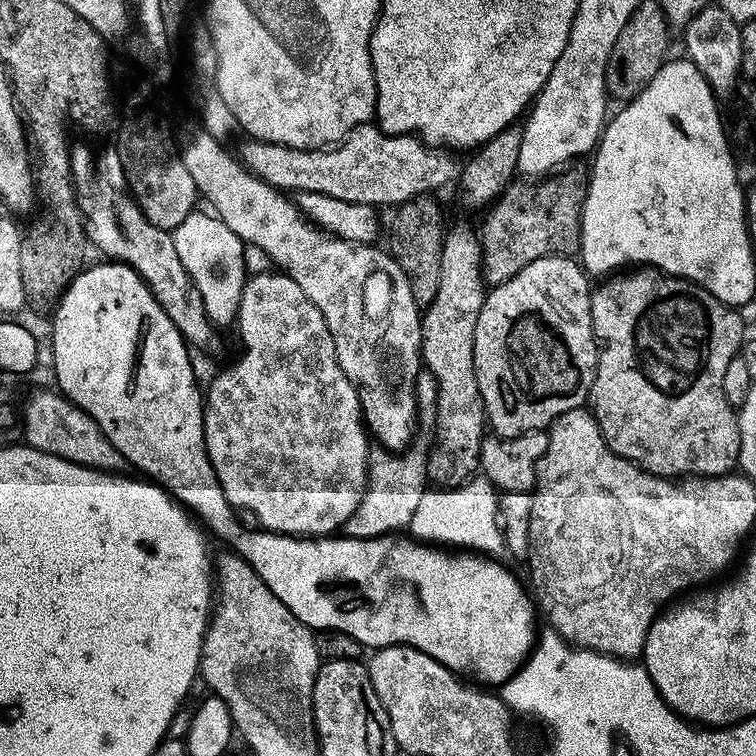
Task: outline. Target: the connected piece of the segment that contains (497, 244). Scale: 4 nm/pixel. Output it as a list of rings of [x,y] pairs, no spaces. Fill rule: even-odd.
[[[568,166],[535,182],[513,182],[493,200],[478,227],[485,285],[504,284],[522,266],[547,256],[575,257],[580,250],[580,215],[588,193],[589,169]]]

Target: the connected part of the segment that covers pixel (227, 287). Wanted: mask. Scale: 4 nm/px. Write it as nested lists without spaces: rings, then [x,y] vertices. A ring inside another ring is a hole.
[[[194,210],[176,228],[171,229],[174,238],[174,250],[178,250],[178,259],[186,266],[186,274],[192,280],[192,286],[200,295],[202,306],[208,315],[208,321],[217,329],[231,325],[236,319],[236,311],[242,298],[246,269],[244,266],[244,241],[226,226],[211,211]]]

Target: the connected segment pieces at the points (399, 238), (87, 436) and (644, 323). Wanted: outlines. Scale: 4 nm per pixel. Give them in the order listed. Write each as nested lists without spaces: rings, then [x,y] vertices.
[[[425,194],[399,205],[395,209],[392,233],[388,236],[388,244],[386,243],[392,259],[398,262],[402,274],[406,274],[406,282],[410,282],[414,302],[421,306],[434,302],[434,294],[438,294],[438,281],[442,278],[440,259],[446,225],[444,226],[444,216],[440,213],[439,202],[432,199],[436,198]]]
[[[59,391],[40,392],[22,404],[22,440],[27,447],[37,448],[51,456],[62,458],[66,462],[81,464],[87,468],[96,468],[100,472],[124,474],[129,471],[128,459],[102,434],[98,422],[90,418]]]
[[[647,266],[613,275],[601,284],[604,284],[601,288],[598,286],[592,288],[590,306],[592,329],[596,335],[596,377],[590,393],[590,409],[592,408],[591,419],[599,426],[602,438],[610,446],[610,450],[614,450],[614,454],[626,458],[632,464],[637,464],[644,471],[652,472],[656,476],[703,478],[729,475],[740,463],[740,421],[737,409],[728,404],[723,393],[723,378],[726,366],[741,351],[746,340],[744,320],[736,313],[739,311],[733,305],[724,304],[718,298],[714,298],[714,294],[710,294],[702,285],[692,280],[670,276],[666,272]]]

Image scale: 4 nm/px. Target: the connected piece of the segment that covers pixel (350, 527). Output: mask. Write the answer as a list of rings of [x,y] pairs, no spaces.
[[[409,451],[407,454],[391,454],[388,452],[379,453],[380,456],[376,457],[376,455],[369,461],[369,468],[368,468],[368,484],[364,488],[364,497],[362,498],[362,502],[358,506],[358,510],[354,510],[354,514],[352,517],[349,518],[348,521],[343,526],[343,531],[347,533],[349,536],[353,536],[354,538],[358,538],[359,540],[365,540],[366,538],[374,538],[378,536],[384,536],[389,534],[394,534],[404,529],[407,529],[412,522],[413,514],[415,510],[418,508],[418,504],[421,502],[422,497],[424,496],[425,492],[428,488],[428,459],[425,453],[420,452],[412,452]]]

